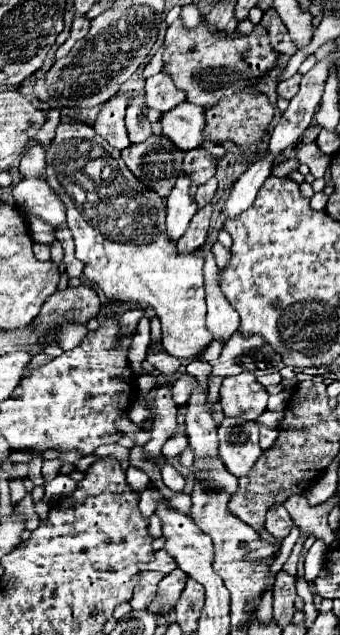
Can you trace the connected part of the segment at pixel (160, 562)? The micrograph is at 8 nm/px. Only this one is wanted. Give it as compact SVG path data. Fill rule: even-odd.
M155 551L153 561L139 565L139 571L159 571L159 573L169 575L175 567L177 567L177 565L175 565L175 561L173 561L171 557L167 557L167 553L165 553L165 551Z

